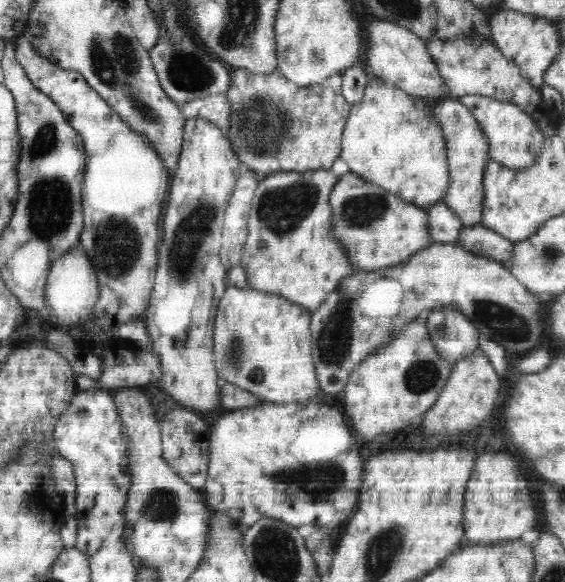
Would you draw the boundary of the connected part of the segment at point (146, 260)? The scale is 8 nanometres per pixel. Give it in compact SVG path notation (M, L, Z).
M26 36L16 37L16 60L26 70L26 75L32 84L45 95L50 96L58 104L68 120L68 124L82 136L86 152L86 169L82 185L82 211L84 214L84 229L80 235L81 247L98 274L100 296L93 310L92 318L99 322L96 331L106 332L109 341L118 337L118 325L140 320L149 307L155 281L158 254L156 247L160 240L162 225L162 207L168 195L168 183L171 175L158 152L150 147L142 134L134 131L113 109L106 100L102 99L84 76L70 68L60 68L50 60L42 57L34 50L34 46L26 40Z

